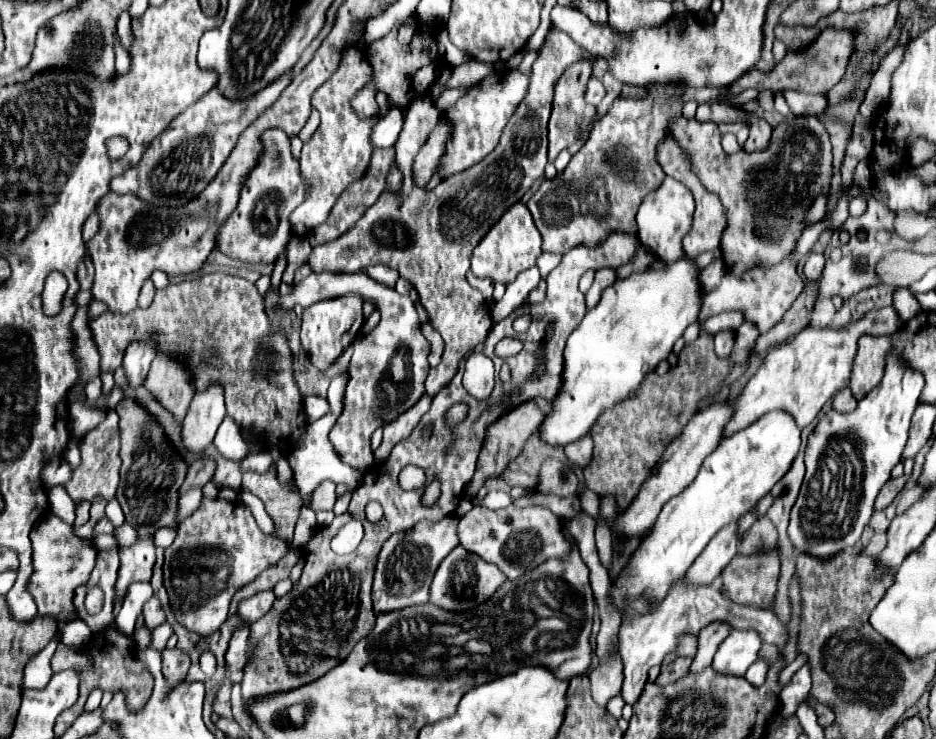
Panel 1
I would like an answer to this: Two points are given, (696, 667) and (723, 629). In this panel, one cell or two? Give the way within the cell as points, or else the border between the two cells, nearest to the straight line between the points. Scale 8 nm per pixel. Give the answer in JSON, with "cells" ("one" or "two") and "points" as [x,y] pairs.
{"cells":"one","points":[[709,647]]}

